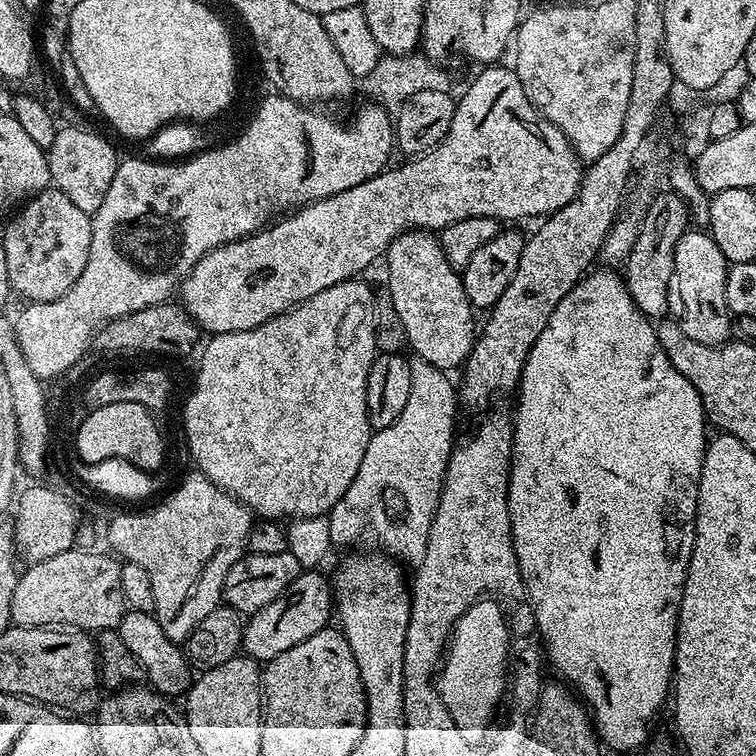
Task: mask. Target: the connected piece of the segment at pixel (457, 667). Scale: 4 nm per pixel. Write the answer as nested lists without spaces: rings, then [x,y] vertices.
[[[476,600],[454,625],[436,685],[440,699],[459,729],[476,730],[492,710],[504,671],[506,630],[493,604]]]

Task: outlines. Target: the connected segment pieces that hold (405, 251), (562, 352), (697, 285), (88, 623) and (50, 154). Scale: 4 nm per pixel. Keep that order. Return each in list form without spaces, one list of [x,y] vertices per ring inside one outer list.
[[[408,229],[392,243],[384,255],[388,274],[389,303],[396,309],[406,330],[409,349],[431,365],[450,372],[459,369],[468,359],[475,344],[474,309],[465,292],[461,275],[446,261],[439,239],[427,229]]]
[[[608,270],[612,272],[596,271],[589,271],[573,286],[570,294],[566,294],[566,298],[562,298],[562,302],[558,302],[558,306],[554,306],[554,314],[550,314],[550,322],[546,322],[546,330],[542,330],[542,334],[538,334],[538,338],[526,358],[526,366],[520,375],[518,395],[515,397],[517,400],[516,416],[514,415],[514,423],[512,425],[512,466],[508,469],[508,509],[510,510],[513,550],[516,552],[517,566],[521,570],[521,580],[524,583],[526,600],[531,605],[530,612],[534,617],[535,627],[540,627],[540,632],[544,635],[544,644],[548,647],[548,660],[552,663],[553,670],[561,676],[559,679],[579,697],[584,707],[590,713],[592,723],[595,725],[597,737],[605,745],[608,743],[616,752],[632,752],[635,748],[637,750],[643,749],[649,743],[648,723],[659,714],[660,707],[663,706],[664,699],[667,696],[669,699],[670,689],[674,684],[676,627],[678,626],[678,618],[680,617],[680,607],[682,606],[682,594],[684,593],[684,583],[686,582],[686,574],[688,573],[688,563],[692,557],[692,547],[694,546],[694,538],[696,537],[696,507],[698,506],[698,486],[700,485],[702,462],[704,461],[704,450],[706,447],[706,435],[704,436],[706,417],[698,390],[694,390],[691,382],[682,374],[678,374],[674,362],[670,362],[666,350],[662,350],[662,342],[658,342],[656,324],[644,316],[638,306],[635,305],[634,298],[628,293],[625,277],[619,271],[616,273],[616,270]]]
[[[687,230],[678,240],[674,248],[674,296],[680,299],[678,319],[686,338],[694,338],[694,342],[702,342],[706,346],[729,343],[731,332],[734,332],[734,321],[726,306],[726,278],[729,270],[728,259],[718,250],[718,242],[714,242],[711,234],[704,230]]]
[[[74,546],[69,552],[54,554],[54,558],[46,558],[37,564],[28,564],[27,567],[19,573],[16,585],[14,586],[14,598],[10,602],[10,614],[12,615],[12,624],[21,628],[51,628],[53,626],[63,626],[68,630],[116,630],[120,627],[120,620],[126,611],[124,595],[122,594],[122,578],[120,577],[121,561],[115,555],[107,551],[98,552],[99,550],[85,550],[81,547]]]
[[[60,126],[54,134],[54,146],[47,148],[46,155],[54,187],[66,194],[78,210],[94,214],[98,206],[102,206],[102,198],[106,198],[106,190],[110,190],[110,182],[114,182],[118,155],[111,142],[88,128]]]

